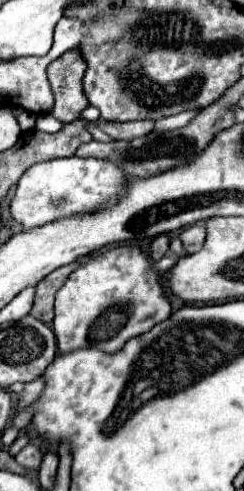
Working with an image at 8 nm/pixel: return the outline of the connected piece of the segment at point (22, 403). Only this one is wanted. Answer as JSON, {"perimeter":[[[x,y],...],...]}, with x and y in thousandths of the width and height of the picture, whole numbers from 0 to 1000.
{"perimeter":[[[156,770],[156,774],[139,774],[139,778],[115,778],[115,782],[98,786],[90,802],[74,802],[66,839],[90,839],[123,819],[139,819],[172,794],[180,794],[180,778],[172,778],[172,770]]]}

